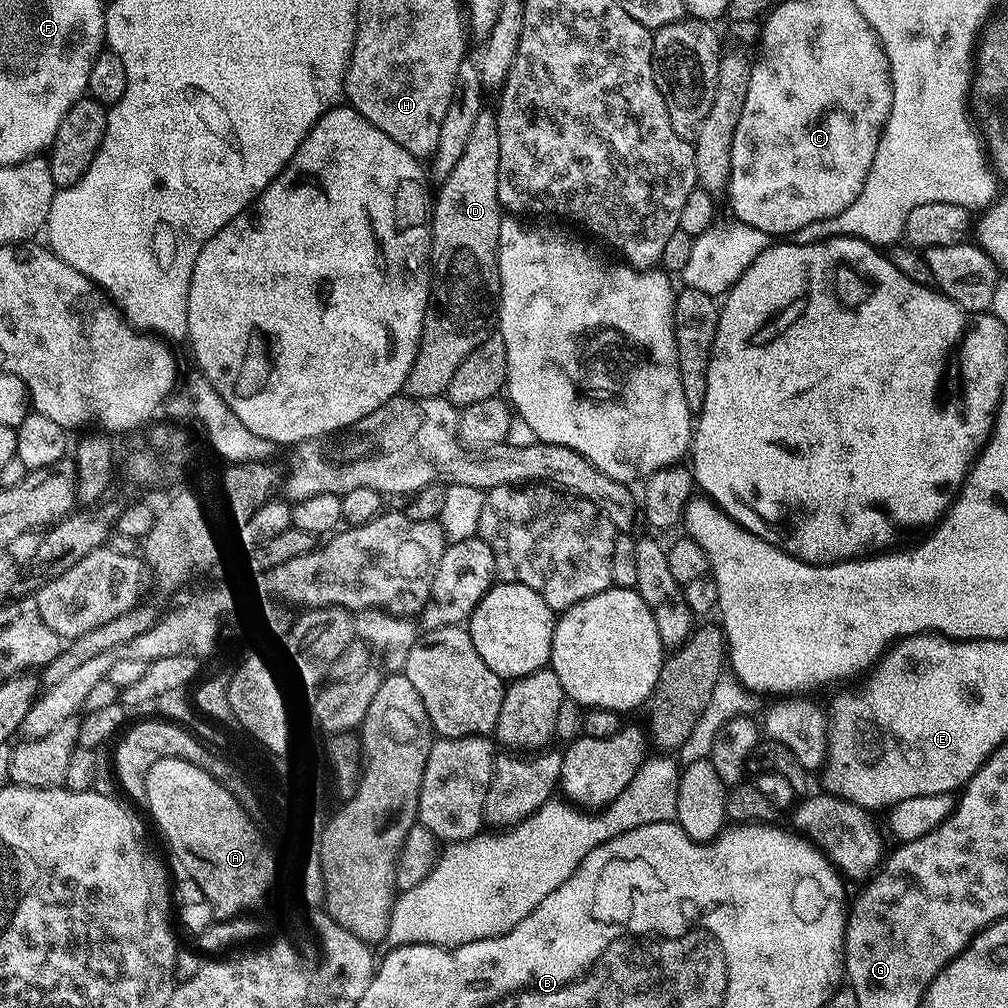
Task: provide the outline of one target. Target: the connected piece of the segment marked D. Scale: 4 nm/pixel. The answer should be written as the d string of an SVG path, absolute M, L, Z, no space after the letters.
M482 110L474 128L470 132L469 141L462 152L462 158L458 159L458 164L451 170L450 176L439 185L440 193L435 193L434 203L430 208L430 231L432 242L430 245L430 291L428 294L428 309L424 315L424 329L420 335L420 353L414 358L414 366L410 366L410 374L406 378L403 391L409 396L416 397L417 400L430 398L431 396L444 396L450 386L450 378L454 378L454 373L458 366L462 366L464 359L470 355L486 337L492 335L494 325L498 320L498 301L500 299L500 268L496 265L496 253L500 251L498 238L500 237L500 221L502 219L502 209L498 198L498 157L499 143L496 115L493 111Z

